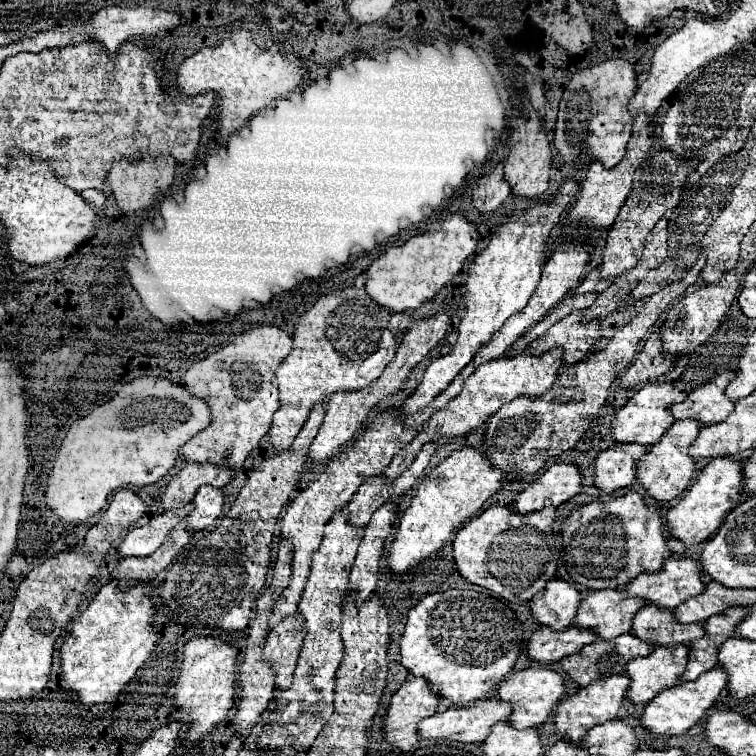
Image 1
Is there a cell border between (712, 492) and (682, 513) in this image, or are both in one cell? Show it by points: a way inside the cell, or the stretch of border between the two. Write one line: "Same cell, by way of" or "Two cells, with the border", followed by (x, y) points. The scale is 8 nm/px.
Same cell, by way of (687, 509)

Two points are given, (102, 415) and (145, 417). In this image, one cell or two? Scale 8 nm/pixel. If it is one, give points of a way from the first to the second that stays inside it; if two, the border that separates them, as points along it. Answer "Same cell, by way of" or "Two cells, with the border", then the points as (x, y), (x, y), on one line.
Same cell, by way of (125, 420)

